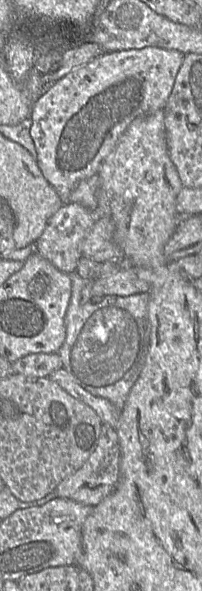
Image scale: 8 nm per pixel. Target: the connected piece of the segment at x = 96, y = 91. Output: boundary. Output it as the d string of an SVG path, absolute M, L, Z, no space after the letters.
M157 47L103 53L50 85L40 96L30 116L35 158L64 204L69 203L68 199L80 181L99 172L103 161L134 119L164 109L184 57L179 51Z

